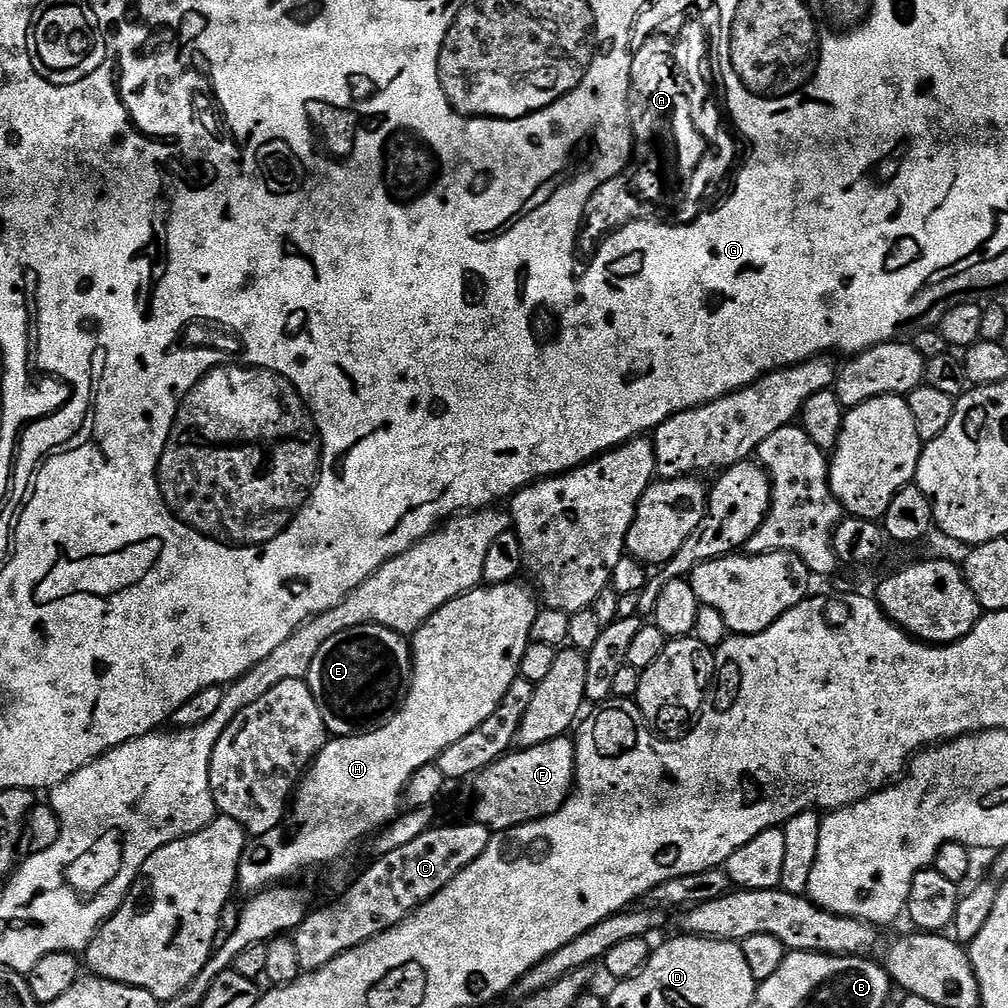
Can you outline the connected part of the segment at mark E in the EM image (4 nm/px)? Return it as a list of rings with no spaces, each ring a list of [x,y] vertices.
[[[359,624],[347,628],[334,634],[334,638],[326,638],[326,642],[318,646],[318,654],[314,654],[308,667],[306,683],[314,694],[314,702],[318,702],[322,722],[329,733],[336,738],[358,736],[379,724],[390,722],[390,718],[394,718],[404,705],[408,685],[412,683],[412,645],[401,633],[381,624]]]

